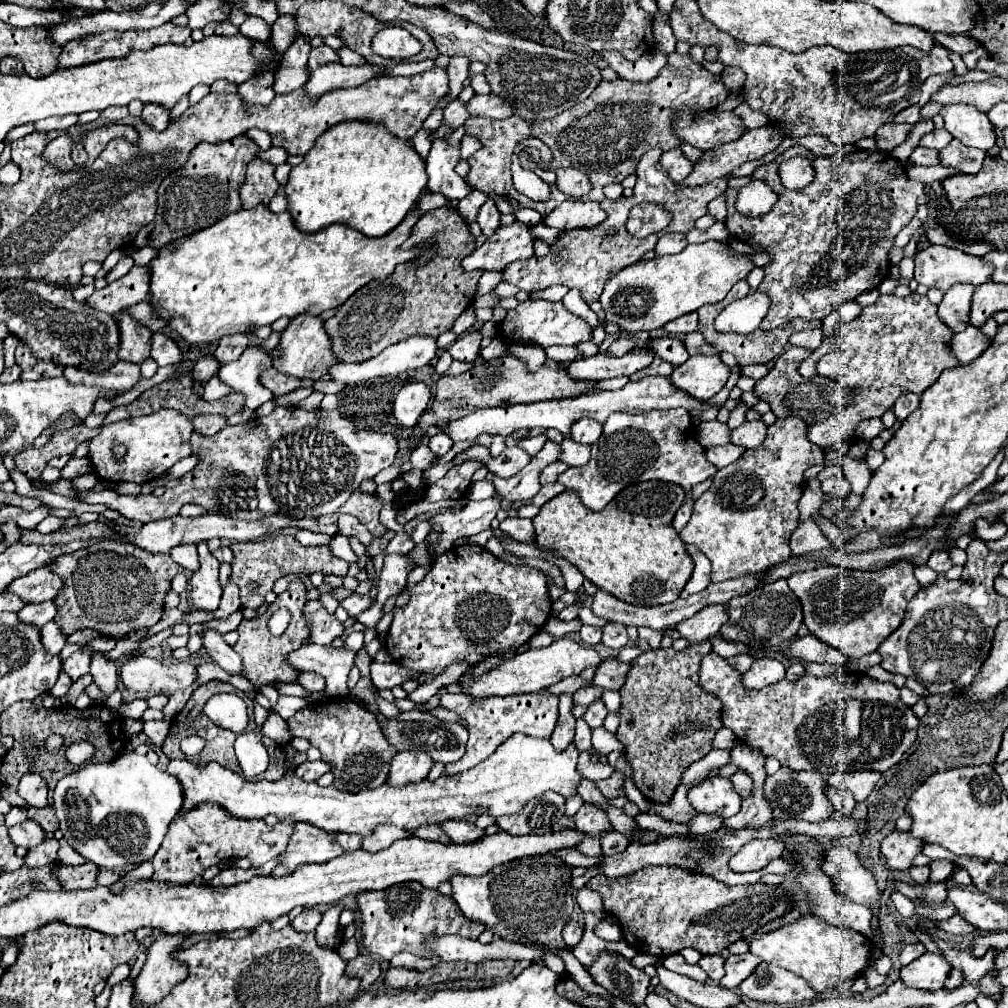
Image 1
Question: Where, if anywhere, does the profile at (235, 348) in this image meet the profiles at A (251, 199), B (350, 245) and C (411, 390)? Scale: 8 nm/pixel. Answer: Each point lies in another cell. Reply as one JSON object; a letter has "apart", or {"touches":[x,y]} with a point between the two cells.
{"A":"apart","B":{"touches":[232,334]},"C":"apart"}

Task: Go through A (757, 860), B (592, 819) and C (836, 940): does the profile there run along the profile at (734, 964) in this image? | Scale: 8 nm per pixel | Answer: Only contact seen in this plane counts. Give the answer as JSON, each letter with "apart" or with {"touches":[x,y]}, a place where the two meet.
{"A":"apart","B":"apart","C":{"touches":[756,955]}}

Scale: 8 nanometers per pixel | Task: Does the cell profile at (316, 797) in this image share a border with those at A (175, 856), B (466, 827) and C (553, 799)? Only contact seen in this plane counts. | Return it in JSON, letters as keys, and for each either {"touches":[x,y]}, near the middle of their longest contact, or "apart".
{"A":{"touches":[224,809]},"B":{"touches":[457,819]},"C":{"touches":[531,799]}}

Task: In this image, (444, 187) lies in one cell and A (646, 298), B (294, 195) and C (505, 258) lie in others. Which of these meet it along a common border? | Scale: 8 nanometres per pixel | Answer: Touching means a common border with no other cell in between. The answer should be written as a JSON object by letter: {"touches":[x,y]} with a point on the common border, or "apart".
{"A":"apart","B":{"touches":[426,172]},"C":"apart"}

